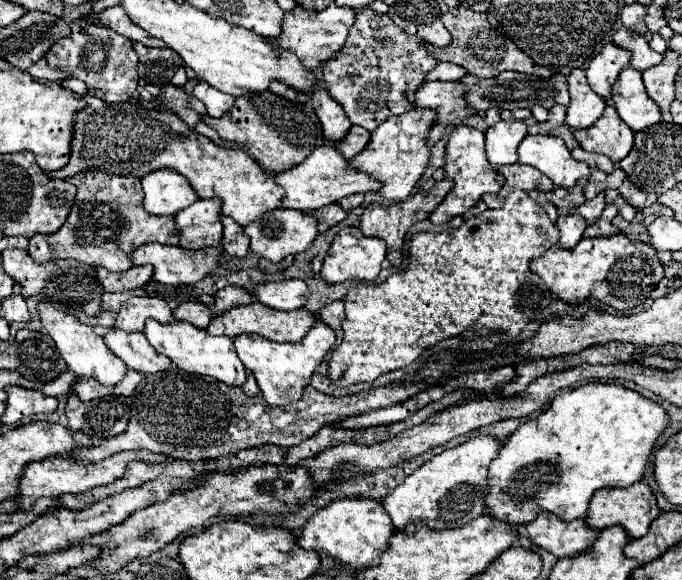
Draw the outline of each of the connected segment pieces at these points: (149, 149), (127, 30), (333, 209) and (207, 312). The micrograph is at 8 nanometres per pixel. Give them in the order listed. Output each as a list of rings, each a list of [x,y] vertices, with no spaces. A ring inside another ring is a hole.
[[[84,94],[82,98],[88,108],[82,108],[74,116],[70,160],[64,168],[48,174],[50,178],[70,178],[88,170],[142,178],[148,172],[170,168],[182,174],[200,198],[218,196],[222,200],[222,214],[236,220],[242,228],[252,224],[258,216],[282,206],[280,200],[284,190],[256,164],[256,160],[244,150],[226,148],[200,136],[194,128],[184,124],[176,112],[168,108],[148,110],[140,100],[108,104],[90,94]]]
[[[112,6],[100,14],[86,14],[84,20],[96,24],[96,26],[104,26],[104,28],[112,28],[114,32],[130,38],[132,42],[142,42],[144,46],[158,46],[158,48],[164,48],[166,44],[162,40],[156,40],[154,36],[150,36],[148,32],[144,32],[142,28],[136,28],[128,18],[126,18],[126,12],[120,8],[120,6]]]
[[[330,204],[330,206],[324,206],[320,210],[314,210],[312,216],[318,220],[318,232],[326,232],[334,224],[342,222],[346,218],[346,212],[338,204]]]
[[[196,300],[182,302],[182,304],[174,310],[174,318],[184,320],[184,322],[190,322],[190,324],[200,326],[200,328],[206,328],[208,322],[212,320],[212,308],[210,308],[208,304],[196,302]]]

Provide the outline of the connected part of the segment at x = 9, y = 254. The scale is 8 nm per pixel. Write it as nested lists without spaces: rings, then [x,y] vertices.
[[[8,248],[2,252],[2,266],[4,266],[4,272],[22,286],[24,298],[44,294],[46,298],[54,298],[60,302],[80,304],[88,316],[96,316],[100,308],[102,288],[100,288],[100,282],[96,280],[94,266],[88,266],[76,260],[52,260],[48,264],[36,264],[32,262],[26,250],[18,250],[18,248]]]

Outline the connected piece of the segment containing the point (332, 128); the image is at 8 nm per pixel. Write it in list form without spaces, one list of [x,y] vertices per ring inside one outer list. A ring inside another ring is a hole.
[[[318,88],[312,92],[312,106],[320,118],[320,124],[322,124],[322,132],[328,140],[332,142],[338,142],[342,140],[348,130],[350,130],[350,120],[348,116],[344,114],[342,106],[330,96],[328,90],[324,88]]]

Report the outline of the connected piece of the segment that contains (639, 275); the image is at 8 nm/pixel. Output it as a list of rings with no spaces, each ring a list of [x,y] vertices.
[[[622,232],[610,238],[584,238],[574,248],[552,246],[540,258],[534,258],[530,268],[560,300],[576,304],[592,296],[614,310],[630,310],[638,302],[646,302],[654,286],[664,278],[658,250],[646,242],[632,242]]]

